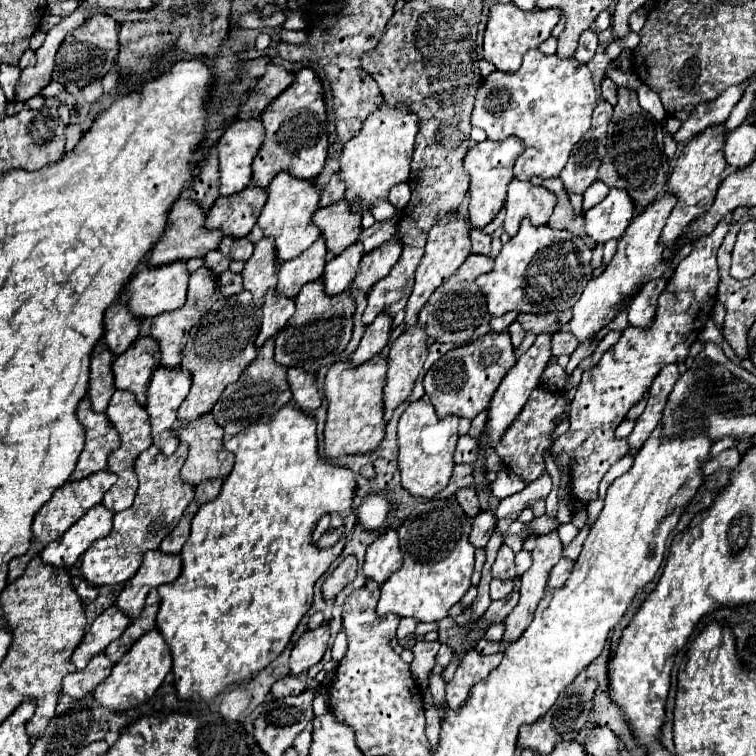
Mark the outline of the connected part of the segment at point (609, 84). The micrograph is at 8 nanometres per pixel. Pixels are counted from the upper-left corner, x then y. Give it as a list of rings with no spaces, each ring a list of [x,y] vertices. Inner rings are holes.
[[[605,78],[601,84],[601,96],[609,102],[609,104],[617,104],[617,84],[611,78]]]

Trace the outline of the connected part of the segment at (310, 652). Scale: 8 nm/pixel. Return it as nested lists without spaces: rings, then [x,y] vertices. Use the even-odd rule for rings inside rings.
[[[323,622],[315,630],[307,630],[293,646],[291,660],[289,660],[291,672],[297,674],[297,672],[305,672],[311,666],[315,666],[327,650],[327,640],[329,640],[329,624],[327,622]]]

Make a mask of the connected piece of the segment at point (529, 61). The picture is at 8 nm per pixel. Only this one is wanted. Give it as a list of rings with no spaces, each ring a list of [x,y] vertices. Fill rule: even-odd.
[[[529,50],[517,72],[493,72],[483,80],[473,110],[473,126],[487,132],[489,140],[505,140],[515,136],[523,140],[525,152],[515,162],[515,178],[531,180],[533,176],[551,178],[559,176],[569,152],[583,138],[591,124],[591,112],[597,106],[597,92],[591,72],[575,58],[559,58],[557,54],[545,56],[543,52]]]

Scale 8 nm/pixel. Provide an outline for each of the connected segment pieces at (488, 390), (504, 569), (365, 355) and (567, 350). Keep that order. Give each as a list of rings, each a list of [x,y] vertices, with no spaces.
[[[509,330],[487,332],[485,336],[457,346],[445,356],[441,356],[425,374],[423,386],[437,416],[445,418],[449,414],[459,418],[475,418],[479,412],[489,408],[489,402],[499,388],[503,376],[515,366],[515,350],[511,344]]]
[[[501,546],[497,560],[493,564],[493,578],[503,578],[503,580],[515,580],[517,572],[515,572],[515,552],[509,546]]]
[[[377,316],[375,322],[365,328],[365,336],[363,336],[359,348],[353,352],[351,362],[363,364],[363,362],[371,360],[375,354],[379,354],[389,344],[391,324],[393,324],[393,316]]]
[[[557,332],[557,334],[553,336],[551,346],[553,346],[553,354],[555,354],[555,356],[561,356],[561,354],[571,356],[571,354],[575,352],[575,348],[579,346],[579,342],[577,342],[577,338],[571,336],[569,332]]]

